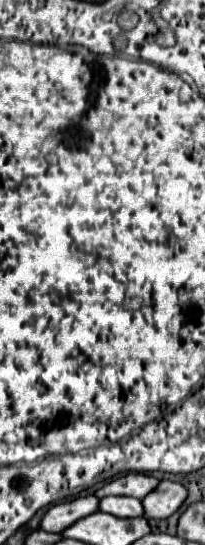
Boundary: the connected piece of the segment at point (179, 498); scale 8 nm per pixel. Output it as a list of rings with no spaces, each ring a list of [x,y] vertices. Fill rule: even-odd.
[[[161,481],[157,491],[149,493],[149,497],[143,499],[145,515],[149,519],[165,519],[171,517],[187,499],[187,489],[181,483],[175,481]]]

